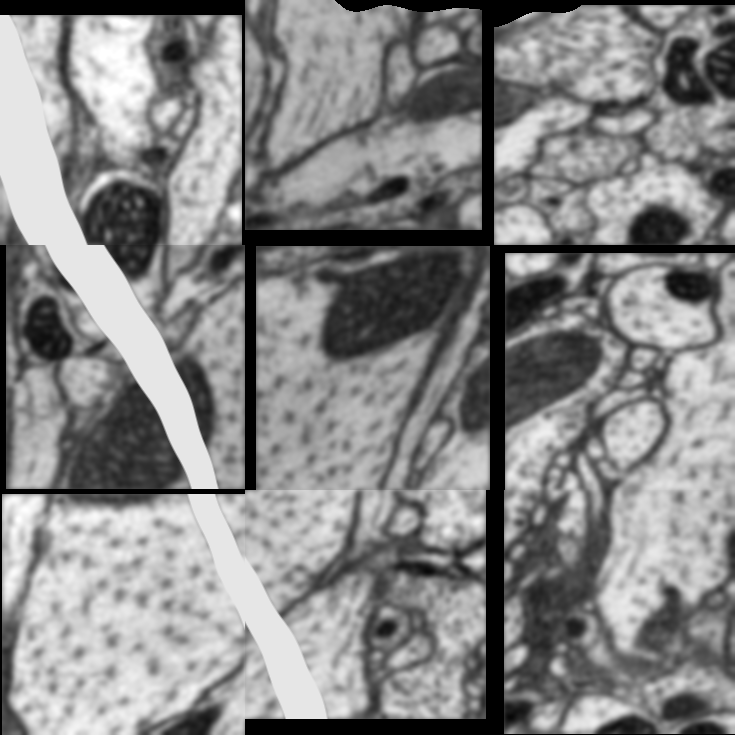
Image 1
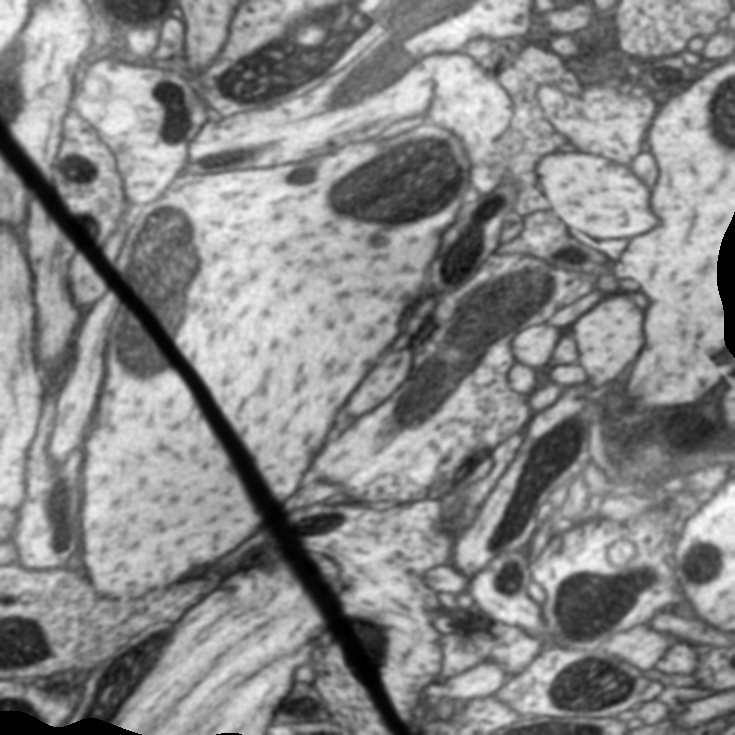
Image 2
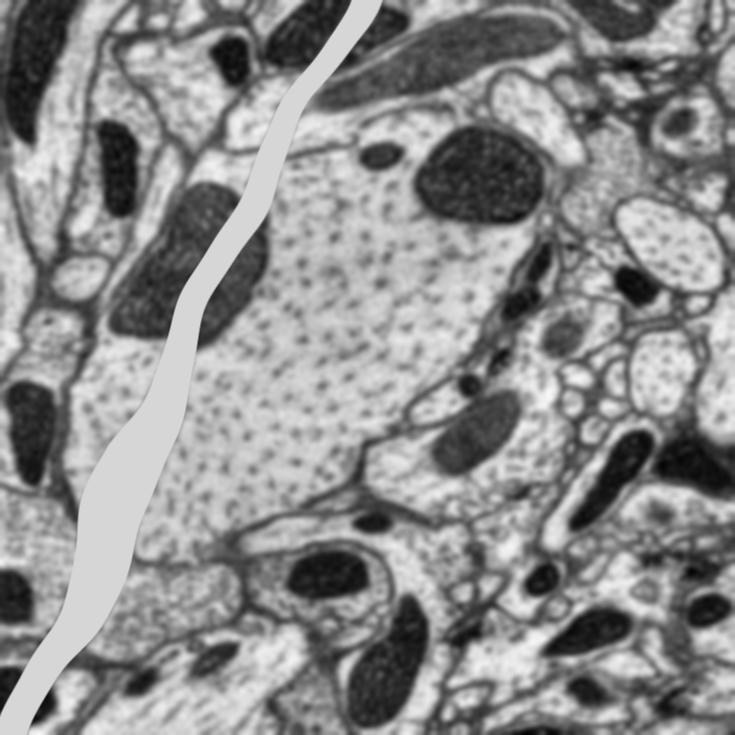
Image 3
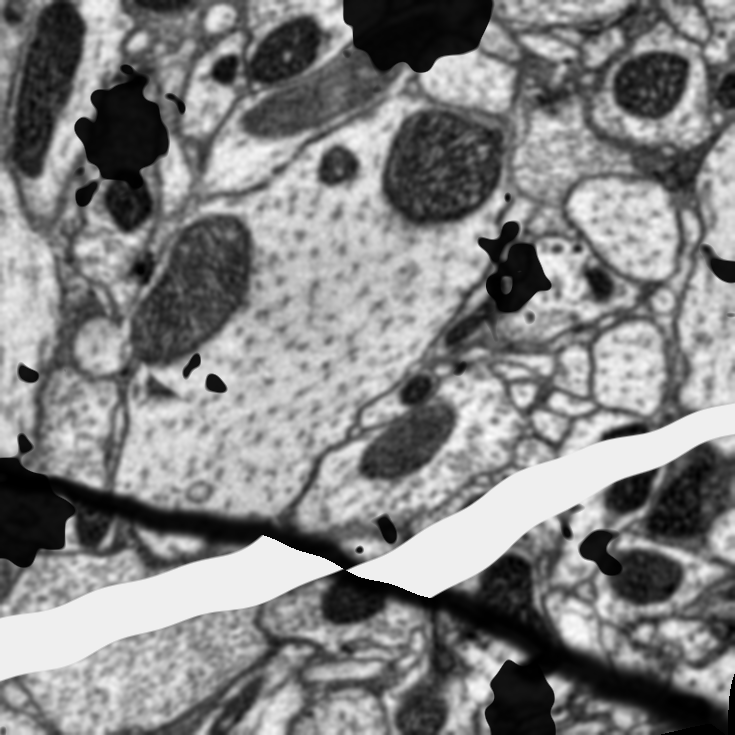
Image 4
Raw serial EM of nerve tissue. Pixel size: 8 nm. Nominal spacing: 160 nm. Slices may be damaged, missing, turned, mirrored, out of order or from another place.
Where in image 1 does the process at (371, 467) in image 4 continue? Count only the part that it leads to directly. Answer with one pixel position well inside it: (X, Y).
(519, 405)

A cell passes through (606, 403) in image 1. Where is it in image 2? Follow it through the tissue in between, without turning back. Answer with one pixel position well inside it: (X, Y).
(535, 346)

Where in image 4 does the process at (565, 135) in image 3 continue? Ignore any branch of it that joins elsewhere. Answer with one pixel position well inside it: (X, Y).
(455, 69)

